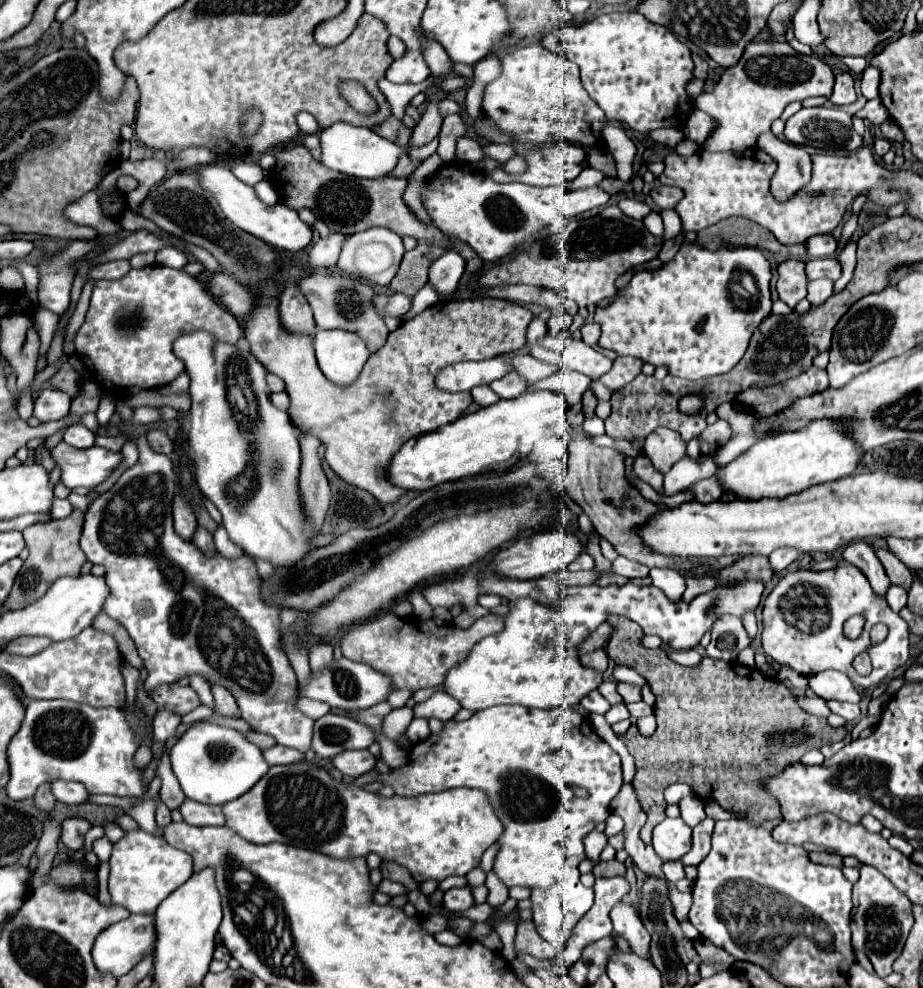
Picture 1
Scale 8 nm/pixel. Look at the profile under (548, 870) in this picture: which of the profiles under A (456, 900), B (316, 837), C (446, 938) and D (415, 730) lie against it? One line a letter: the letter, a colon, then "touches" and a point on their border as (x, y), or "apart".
A: apart
B: touches (466, 787)
C: apart
D: touches (422, 740)

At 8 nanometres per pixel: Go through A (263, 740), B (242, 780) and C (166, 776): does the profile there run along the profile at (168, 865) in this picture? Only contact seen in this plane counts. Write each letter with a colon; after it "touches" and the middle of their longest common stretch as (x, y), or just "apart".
A: apart
B: apart
C: apart

